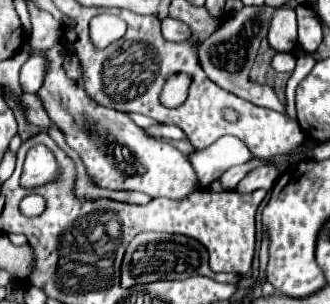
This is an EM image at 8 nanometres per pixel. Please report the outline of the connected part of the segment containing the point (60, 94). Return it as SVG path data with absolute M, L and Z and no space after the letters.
M56 43L40 55L48 61L48 71L36 95L42 99L52 123L64 133L66 143L80 155L90 183L110 191L134 189L150 197L168 199L182 199L200 187L186 155L164 139L150 139L142 127L132 123L128 113L98 105L82 85L66 75L62 67L66 47L62 47L62 43Z

